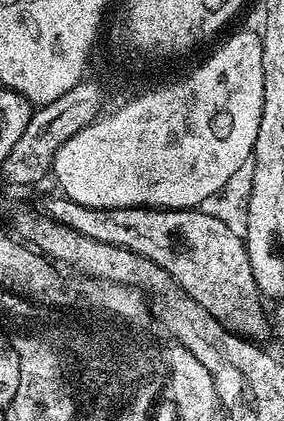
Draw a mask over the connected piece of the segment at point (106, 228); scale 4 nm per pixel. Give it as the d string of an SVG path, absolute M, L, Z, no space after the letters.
M55 195L48 201L46 213L57 221L73 228L81 235L90 236L101 243L110 243L127 251L137 252L146 259L153 260L158 266L165 268L184 289L210 315L219 319L232 333L252 337L255 332L262 332L266 321L260 313L262 296L254 279L249 253L243 236L232 230L229 222L216 219L213 215L203 214L194 209L103 209L102 207L82 207L82 203L74 203L63 195Z

